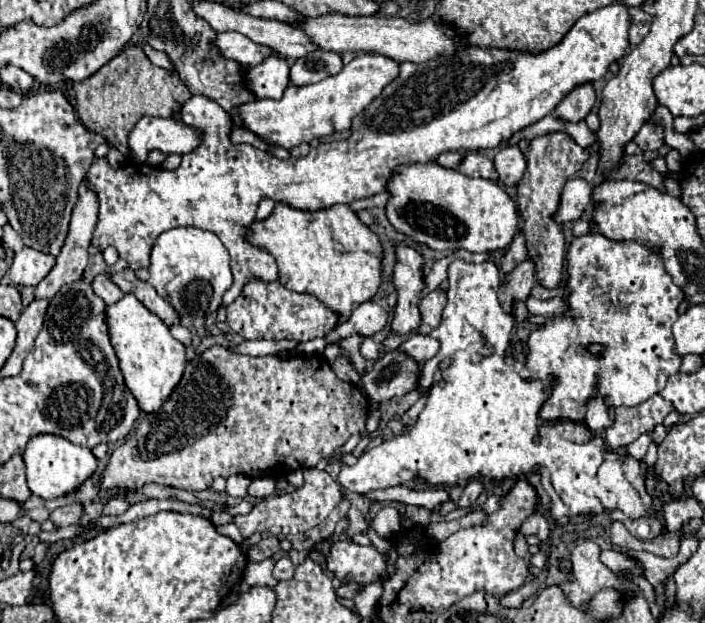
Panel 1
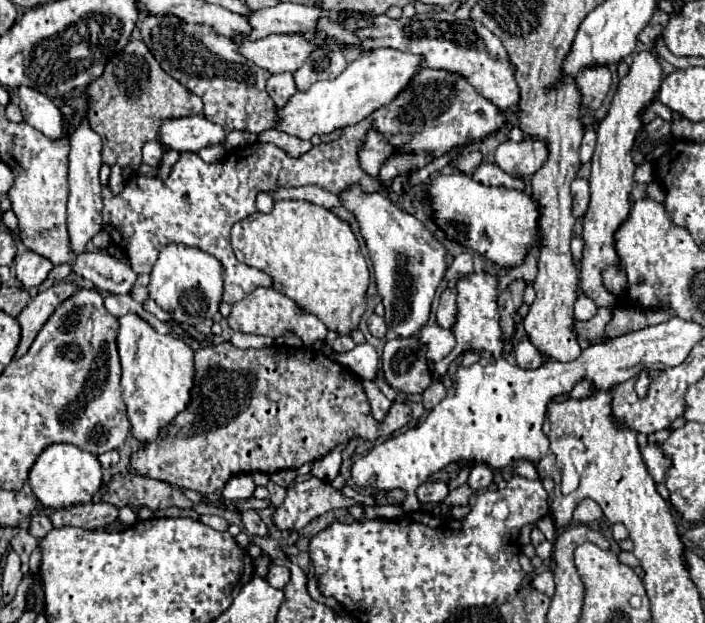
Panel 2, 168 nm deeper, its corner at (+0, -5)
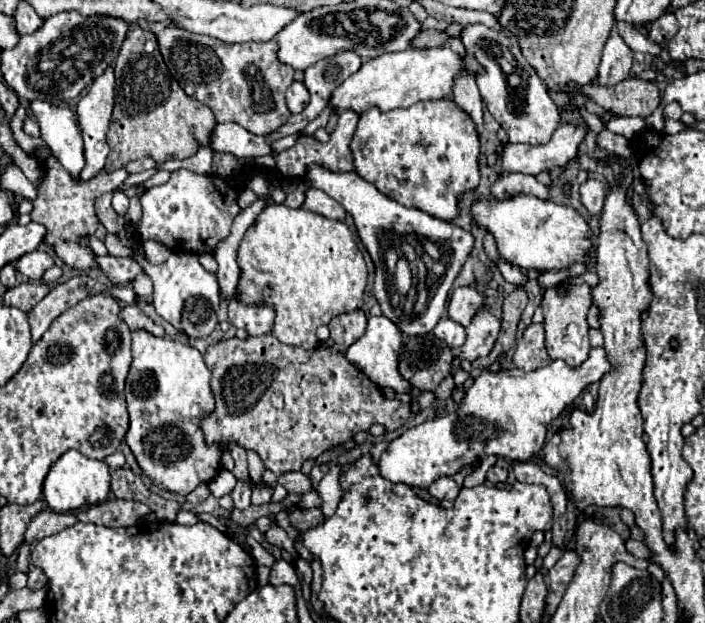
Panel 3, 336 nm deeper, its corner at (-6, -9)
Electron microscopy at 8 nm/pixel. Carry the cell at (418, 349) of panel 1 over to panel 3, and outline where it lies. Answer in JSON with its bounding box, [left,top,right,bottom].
[434,317,466,351]

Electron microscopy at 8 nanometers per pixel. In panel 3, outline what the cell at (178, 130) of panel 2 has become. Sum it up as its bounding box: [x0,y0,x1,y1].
[210,123,272,159]

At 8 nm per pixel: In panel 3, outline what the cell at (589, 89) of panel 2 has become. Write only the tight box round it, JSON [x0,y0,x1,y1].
[596,33,632,87]

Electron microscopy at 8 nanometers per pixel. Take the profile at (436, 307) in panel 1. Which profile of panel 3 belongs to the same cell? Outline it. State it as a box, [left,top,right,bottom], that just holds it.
[448,287,484,327]

